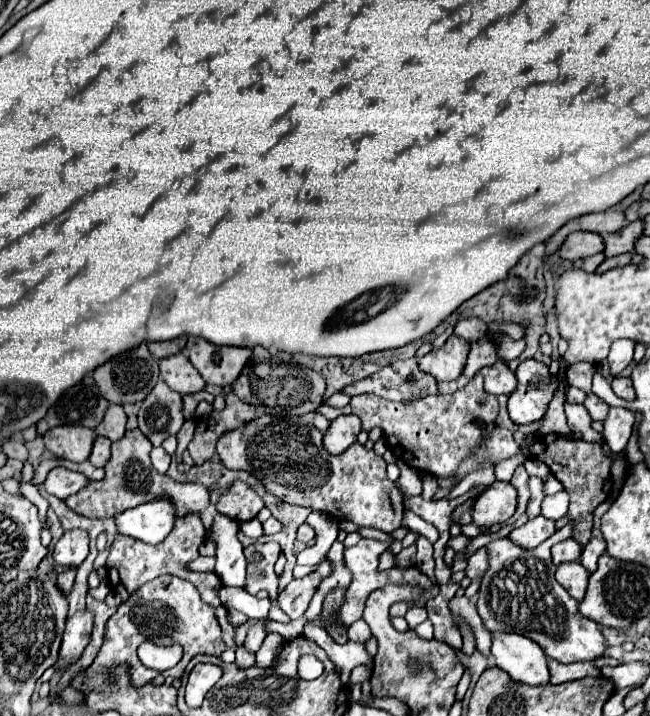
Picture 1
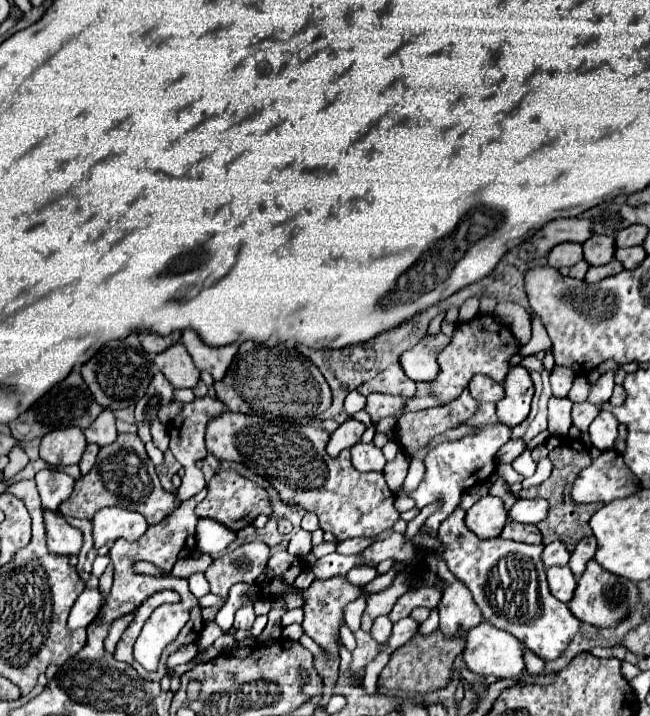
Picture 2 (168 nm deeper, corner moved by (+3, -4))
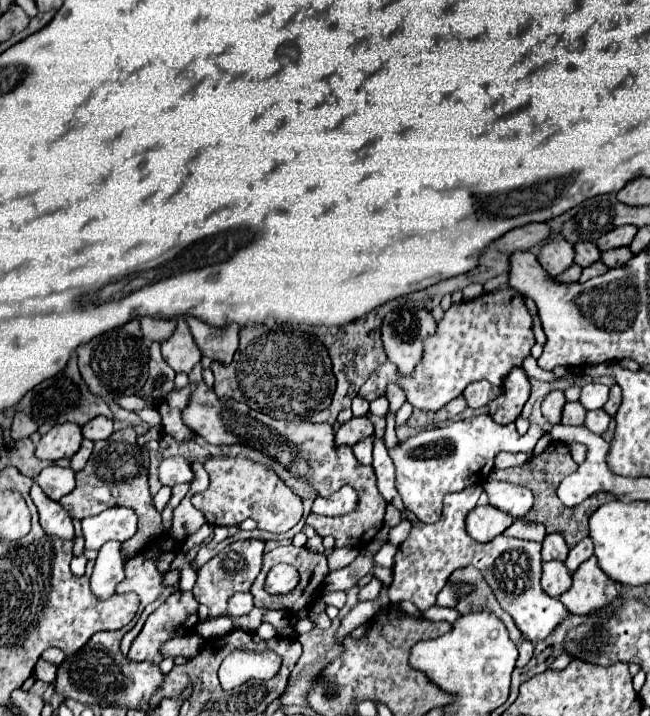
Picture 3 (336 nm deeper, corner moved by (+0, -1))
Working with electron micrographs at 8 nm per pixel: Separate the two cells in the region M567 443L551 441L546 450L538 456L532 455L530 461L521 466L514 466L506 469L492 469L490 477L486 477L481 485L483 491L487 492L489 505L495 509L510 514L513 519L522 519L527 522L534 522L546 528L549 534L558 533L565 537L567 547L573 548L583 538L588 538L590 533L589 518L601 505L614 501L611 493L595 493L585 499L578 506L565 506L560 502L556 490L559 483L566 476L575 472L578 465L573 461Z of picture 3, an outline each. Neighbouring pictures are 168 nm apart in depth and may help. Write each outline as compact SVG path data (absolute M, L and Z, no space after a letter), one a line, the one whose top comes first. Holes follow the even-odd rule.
M551 441L551 444L546 447L544 452L538 456L532 455L528 463L514 466L513 468L492 469L490 477L495 480L512 482L512 484L524 486L531 490L534 496L534 504L522 520L542 525L549 534L562 534L565 537L567 547L570 549L575 547L578 542L581 542L583 538L588 538L590 533L589 518L595 510L607 502L614 501L615 497L611 493L601 491L590 496L589 499L585 499L578 506L565 506L563 502L560 502L560 498L558 498L556 493L559 483L566 476L570 476L571 473L575 472L576 467L578 467L573 458L571 458L572 455L569 449L567 443Z
M486 477L481 483L487 492L489 505L510 514L513 519L522 519L531 510L534 496L527 487Z

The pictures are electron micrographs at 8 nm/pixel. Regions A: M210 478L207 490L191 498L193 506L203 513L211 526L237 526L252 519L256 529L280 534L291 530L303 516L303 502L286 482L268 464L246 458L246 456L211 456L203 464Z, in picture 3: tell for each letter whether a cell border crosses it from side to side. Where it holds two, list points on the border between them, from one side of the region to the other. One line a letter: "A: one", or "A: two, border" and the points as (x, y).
A: one

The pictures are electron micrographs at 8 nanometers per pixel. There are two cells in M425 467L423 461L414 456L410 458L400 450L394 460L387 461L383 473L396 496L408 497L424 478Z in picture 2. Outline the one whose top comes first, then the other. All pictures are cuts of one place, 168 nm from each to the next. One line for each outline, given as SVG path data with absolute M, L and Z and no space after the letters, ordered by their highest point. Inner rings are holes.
M398 451L394 460L389 460L384 466L383 473L389 488L397 492L406 479L410 467L410 455L404 454L404 451Z
M414 456L410 461L408 475L406 479L404 479L405 481L403 481L399 490L395 493L398 497L408 497L412 491L420 485L422 479L424 478L426 466L423 461Z

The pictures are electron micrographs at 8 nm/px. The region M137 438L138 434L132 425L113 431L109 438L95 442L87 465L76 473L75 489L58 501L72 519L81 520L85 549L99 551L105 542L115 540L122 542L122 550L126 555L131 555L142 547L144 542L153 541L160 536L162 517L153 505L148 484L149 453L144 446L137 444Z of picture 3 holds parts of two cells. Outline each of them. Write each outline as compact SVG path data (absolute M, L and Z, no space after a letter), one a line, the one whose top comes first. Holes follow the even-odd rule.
M132 425L123 430L113 431L109 438L95 442L87 465L76 473L75 489L58 501L72 519L79 520L96 516L115 506L133 510L138 518L138 526L134 536L122 542L122 550L126 555L134 553L144 542L158 539L162 529L161 513L157 512L153 505L153 497L149 490L149 453L144 446L137 444L137 438L138 434Z
M122 506L111 507L96 516L81 520L84 548L99 551L105 542L125 542L137 530L137 516L133 510Z

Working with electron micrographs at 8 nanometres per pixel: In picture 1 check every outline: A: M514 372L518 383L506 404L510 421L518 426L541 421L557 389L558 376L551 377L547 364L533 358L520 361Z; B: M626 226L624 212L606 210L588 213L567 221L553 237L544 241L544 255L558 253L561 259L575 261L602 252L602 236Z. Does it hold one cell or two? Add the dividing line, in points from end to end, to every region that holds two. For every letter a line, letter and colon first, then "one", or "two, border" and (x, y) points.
A: one
B: two, border (601, 236), (597, 232), (576, 230), (571, 232), (561, 242), (557, 252)

